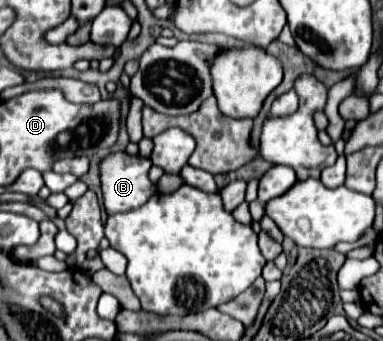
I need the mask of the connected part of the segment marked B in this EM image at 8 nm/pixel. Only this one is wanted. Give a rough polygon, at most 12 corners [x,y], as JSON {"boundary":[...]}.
{"boundary":[[115,152],[99,162],[107,214],[143,206],[157,186],[149,158]]}

